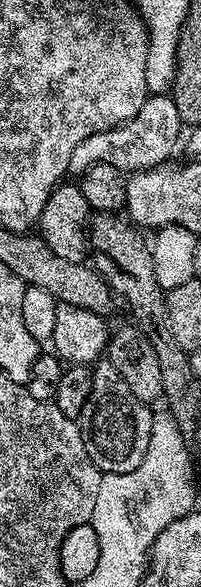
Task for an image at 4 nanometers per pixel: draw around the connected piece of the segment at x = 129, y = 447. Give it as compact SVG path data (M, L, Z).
M107 359L98 360L92 366L92 371L87 403L79 418L87 455L102 474L134 471L143 462L143 455L147 452L154 410L146 402L135 399L131 391L127 391L127 383L123 383Z

